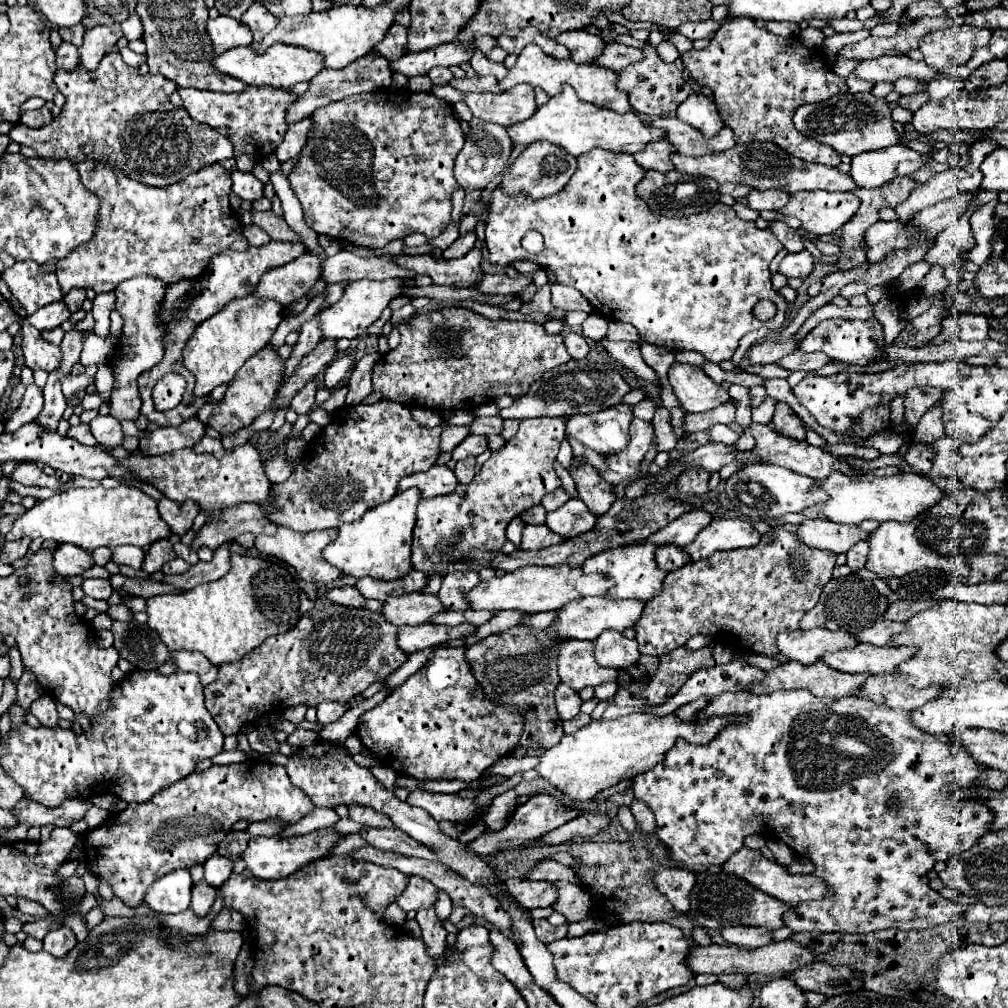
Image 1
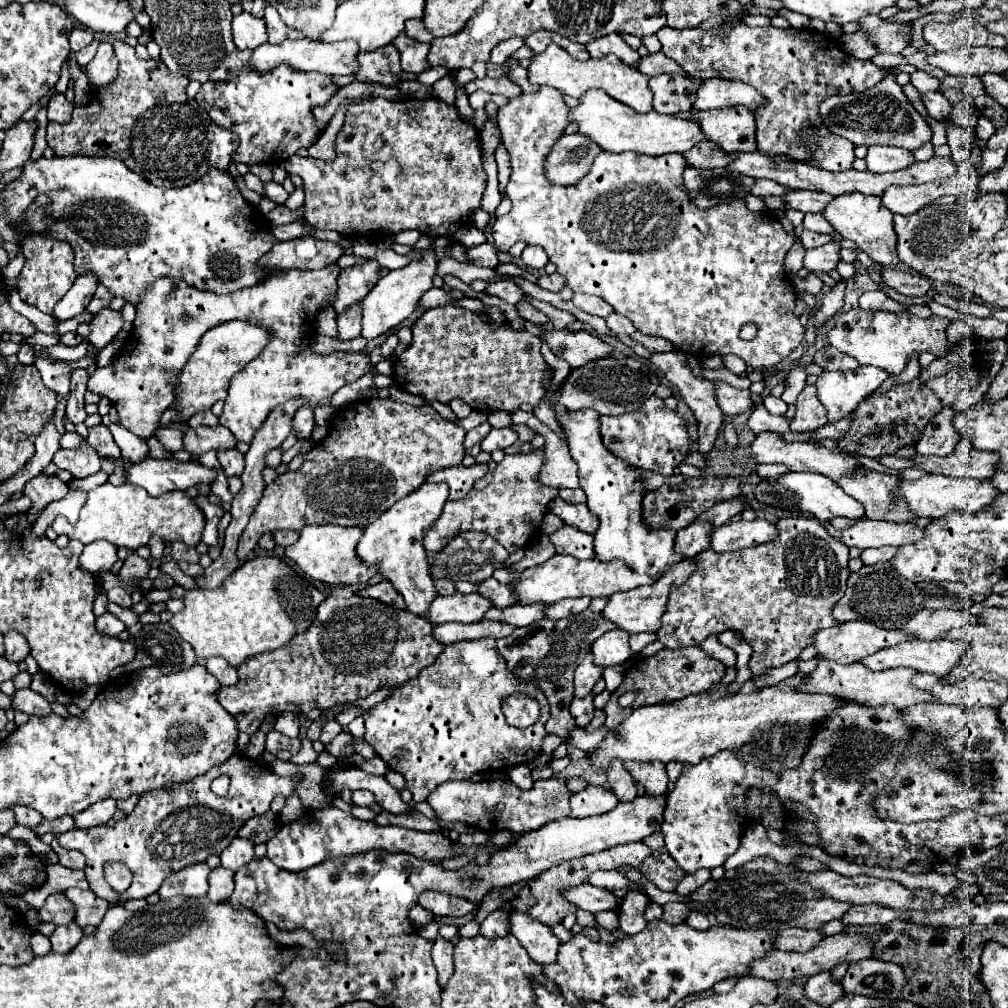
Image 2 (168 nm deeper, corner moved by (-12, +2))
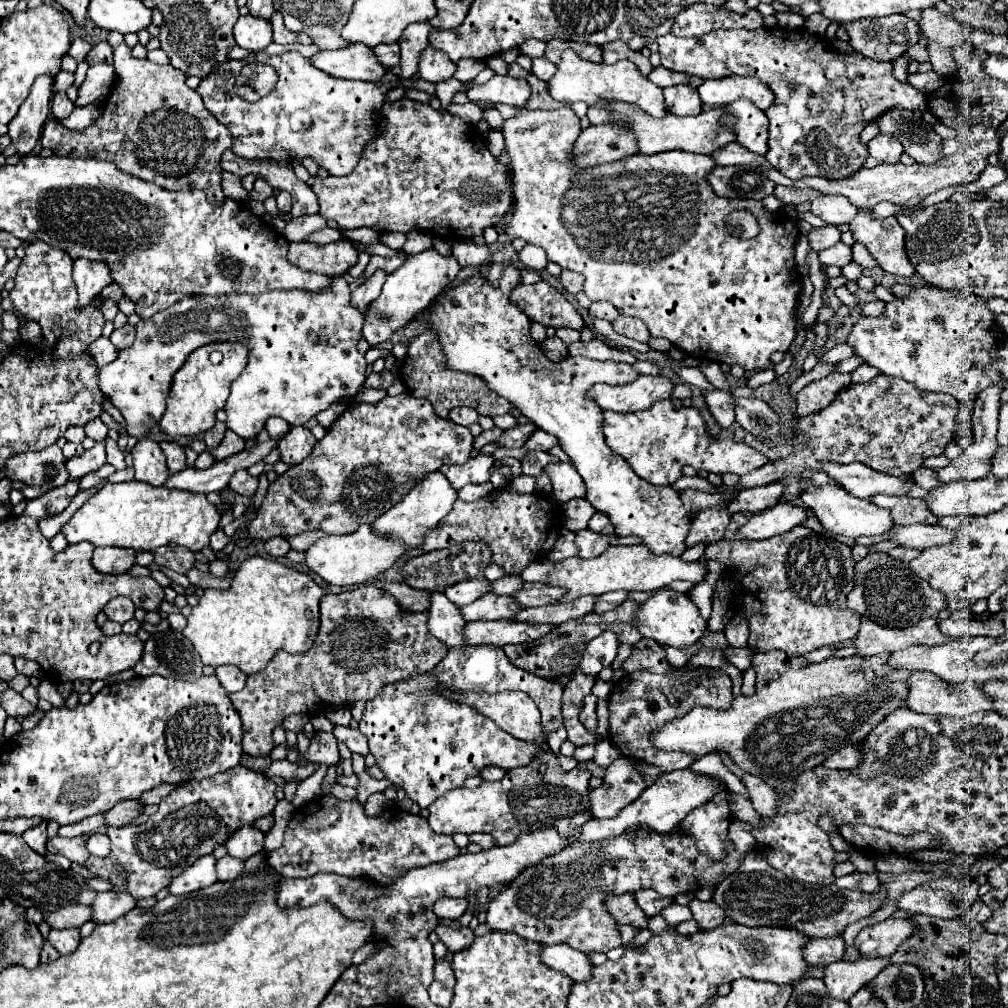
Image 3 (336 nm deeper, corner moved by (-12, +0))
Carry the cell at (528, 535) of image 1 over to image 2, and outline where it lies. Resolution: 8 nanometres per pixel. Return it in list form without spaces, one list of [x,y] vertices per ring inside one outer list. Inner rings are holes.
[[[561,526],[551,536],[551,544],[555,546],[557,554],[571,554],[575,558],[595,558],[593,552],[593,534],[581,532],[573,526]]]

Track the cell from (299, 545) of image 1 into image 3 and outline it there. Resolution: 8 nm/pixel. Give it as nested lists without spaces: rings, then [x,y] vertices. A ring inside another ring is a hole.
[[[361,524],[359,530],[353,532],[353,534],[347,534],[347,536],[325,536],[325,538],[317,540],[305,552],[307,554],[305,564],[313,572],[317,572],[327,584],[351,588],[351,586],[367,584],[377,574],[381,574],[387,568],[391,568],[399,558],[403,558],[407,554],[407,550],[409,548],[405,548],[405,544],[401,544],[401,540],[389,540],[387,536],[377,536],[373,532],[371,524]]]

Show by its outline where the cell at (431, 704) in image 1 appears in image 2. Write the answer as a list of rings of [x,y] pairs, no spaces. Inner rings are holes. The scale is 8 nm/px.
[[[485,638],[477,642],[457,642],[453,646],[445,646],[437,662],[421,670],[421,674],[397,688],[393,696],[379,702],[365,716],[365,742],[373,746],[373,750],[387,762],[387,766],[405,776],[407,788],[413,792],[413,800],[425,800],[439,784],[449,780],[469,780],[479,772],[495,772],[507,770],[517,764],[525,764],[535,760],[541,750],[541,740],[545,738],[545,722],[549,720],[549,702],[545,694],[529,684],[519,682],[509,670],[505,660],[495,648],[495,640]],[[515,694],[529,694],[541,706],[541,718],[527,728],[513,728],[505,722],[505,714],[501,710],[501,702]]]

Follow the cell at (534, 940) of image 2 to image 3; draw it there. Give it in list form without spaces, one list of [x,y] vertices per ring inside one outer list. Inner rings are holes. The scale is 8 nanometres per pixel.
[[[553,944],[553,946],[543,946],[541,950],[541,960],[559,972],[565,972],[567,976],[571,976],[575,982],[585,982],[591,978],[591,960],[565,944]]]

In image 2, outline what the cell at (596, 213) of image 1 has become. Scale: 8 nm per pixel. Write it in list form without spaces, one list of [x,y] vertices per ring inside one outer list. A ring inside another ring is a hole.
[[[541,86],[537,92],[533,94],[521,94],[517,98],[511,98],[505,106],[499,108],[497,112],[497,124],[501,128],[501,136],[503,136],[503,146],[507,148],[507,152],[511,154],[511,178],[505,186],[505,196],[513,202],[511,212],[507,216],[499,216],[491,228],[493,232],[493,240],[495,240],[495,248],[499,252],[509,252],[509,248],[515,242],[525,242],[525,244],[539,244],[545,248],[549,260],[557,266],[557,272],[565,278],[565,286],[569,286],[575,292],[585,292],[585,294],[595,294],[601,296],[605,302],[609,302],[617,314],[629,318],[633,322],[633,326],[643,332],[643,334],[651,334],[651,336],[661,336],[665,340],[669,340],[675,348],[681,348],[681,352],[691,354],[691,356],[725,356],[725,354],[735,354],[739,356],[747,366],[751,368],[771,368],[775,364],[779,364],[783,358],[787,358],[791,354],[793,348],[797,348],[803,340],[803,324],[799,322],[799,318],[795,316],[795,302],[797,302],[797,294],[791,286],[791,282],[787,282],[787,274],[783,270],[783,258],[787,254],[787,250],[793,246],[795,238],[791,234],[785,232],[785,228],[781,226],[781,222],[775,216],[767,216],[765,212],[749,212],[747,206],[743,204],[743,200],[733,200],[729,204],[719,204],[713,206],[709,210],[701,210],[697,206],[693,206],[689,202],[689,196],[683,188],[683,180],[681,174],[687,168],[687,162],[683,160],[681,154],[665,154],[665,156],[649,156],[649,154],[639,154],[635,152],[621,152],[618,154],[608,151],[602,151],[594,160],[589,174],[583,178],[581,184],[575,186],[553,186],[547,182],[545,174],[543,174],[543,160],[549,154],[549,148],[555,144],[557,138],[561,136],[561,132],[569,124],[567,118],[567,106],[563,102],[563,94],[555,88],[549,86]],[[745,322],[755,322],[759,326],[759,332],[753,340],[743,340],[739,338],[739,330]]]

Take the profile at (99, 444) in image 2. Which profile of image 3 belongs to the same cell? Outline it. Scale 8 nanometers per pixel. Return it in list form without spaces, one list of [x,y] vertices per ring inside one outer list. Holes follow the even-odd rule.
[[[105,438],[105,446],[107,446],[107,462],[111,466],[115,466],[117,470],[123,470],[125,468],[125,454],[119,450],[117,442],[111,438]]]

